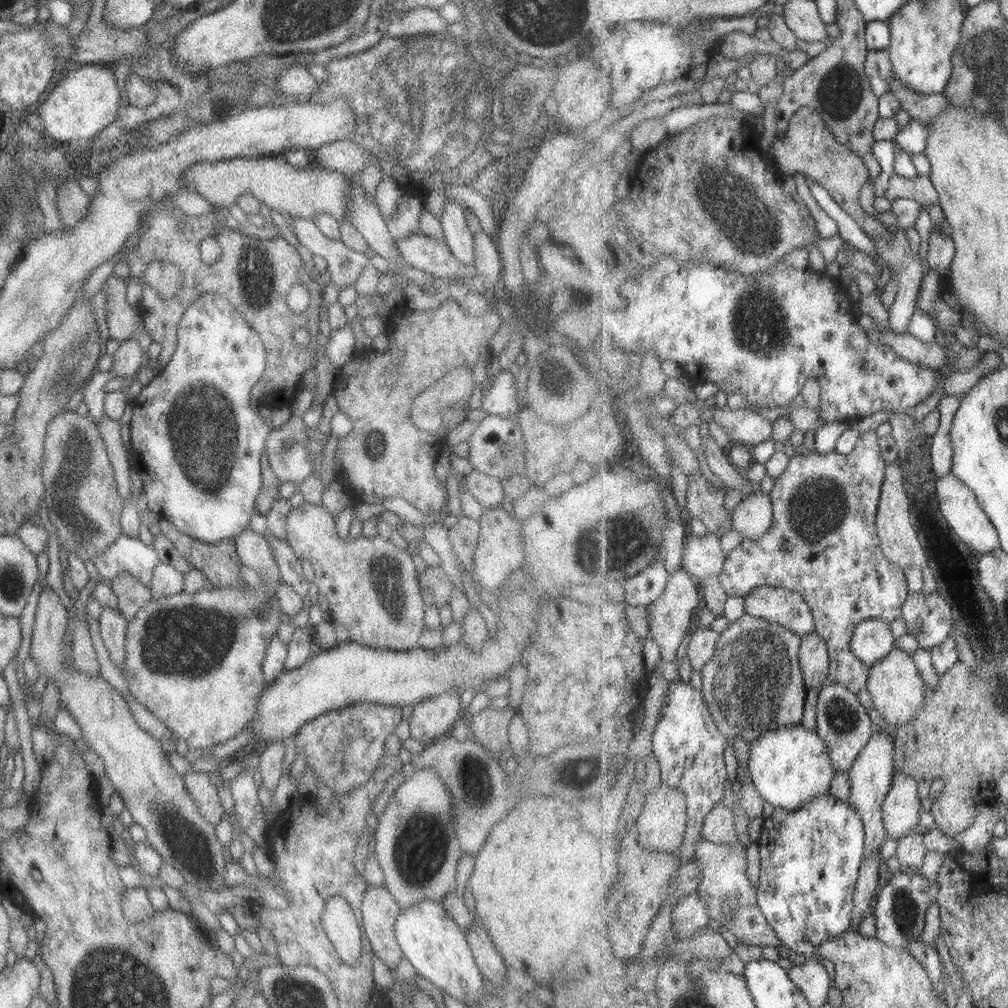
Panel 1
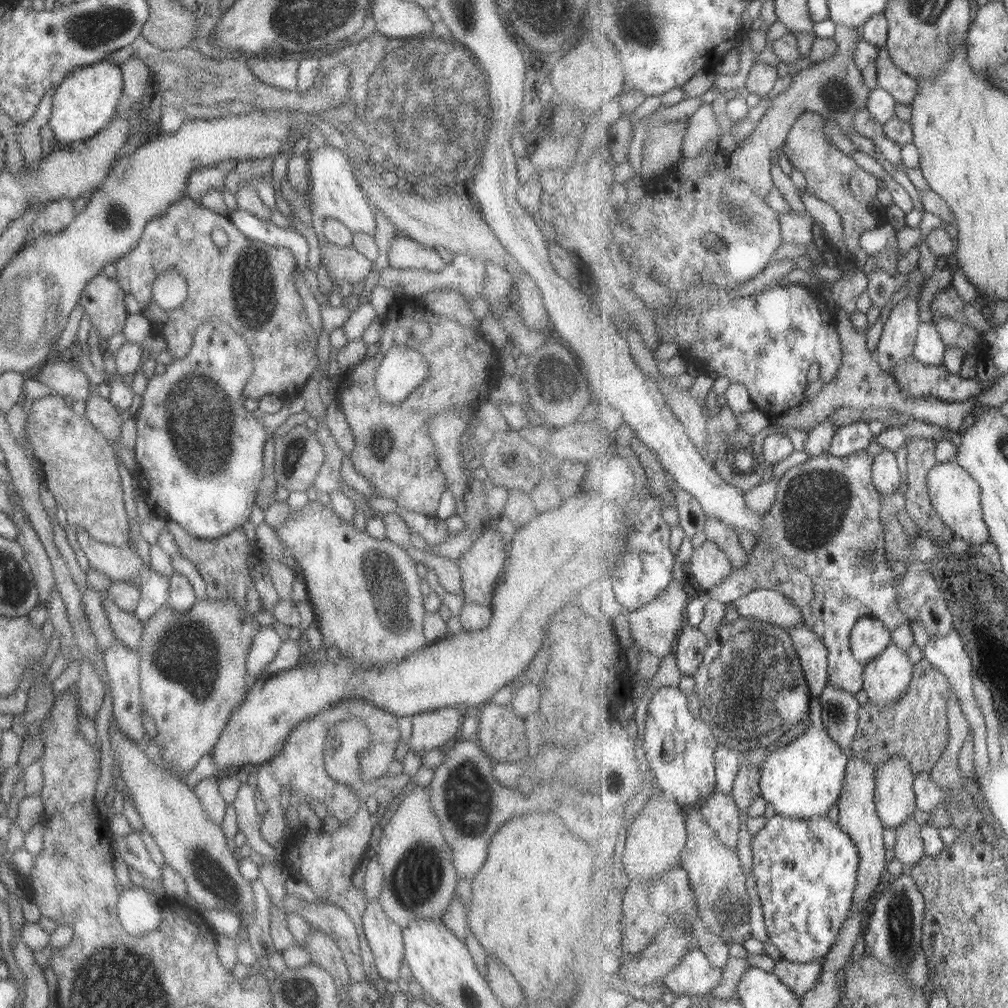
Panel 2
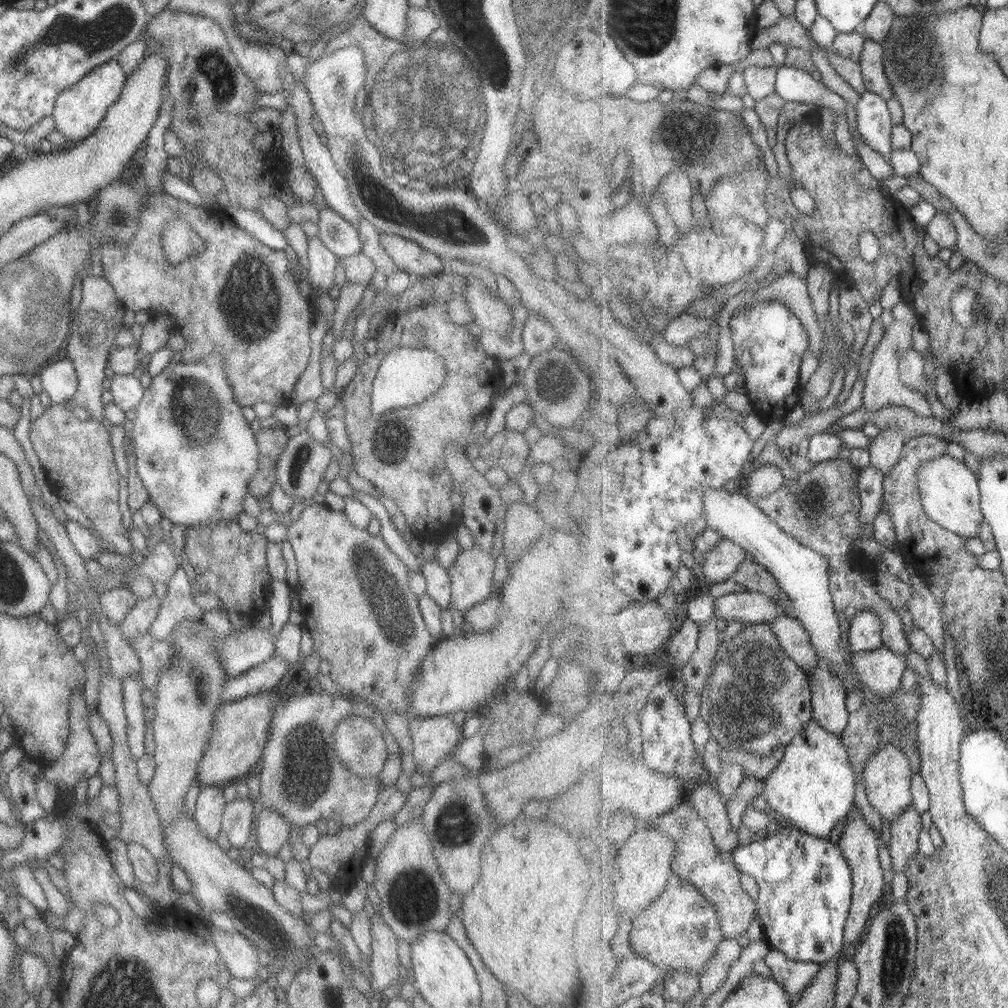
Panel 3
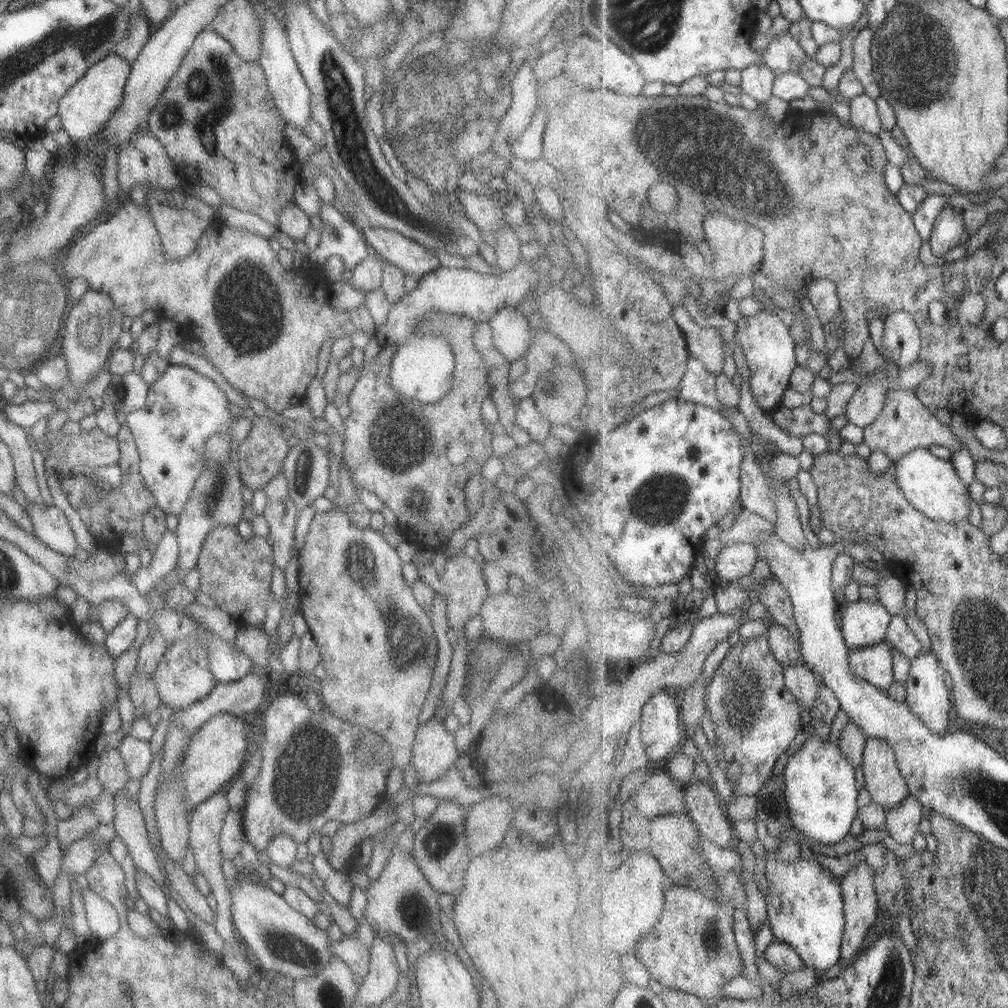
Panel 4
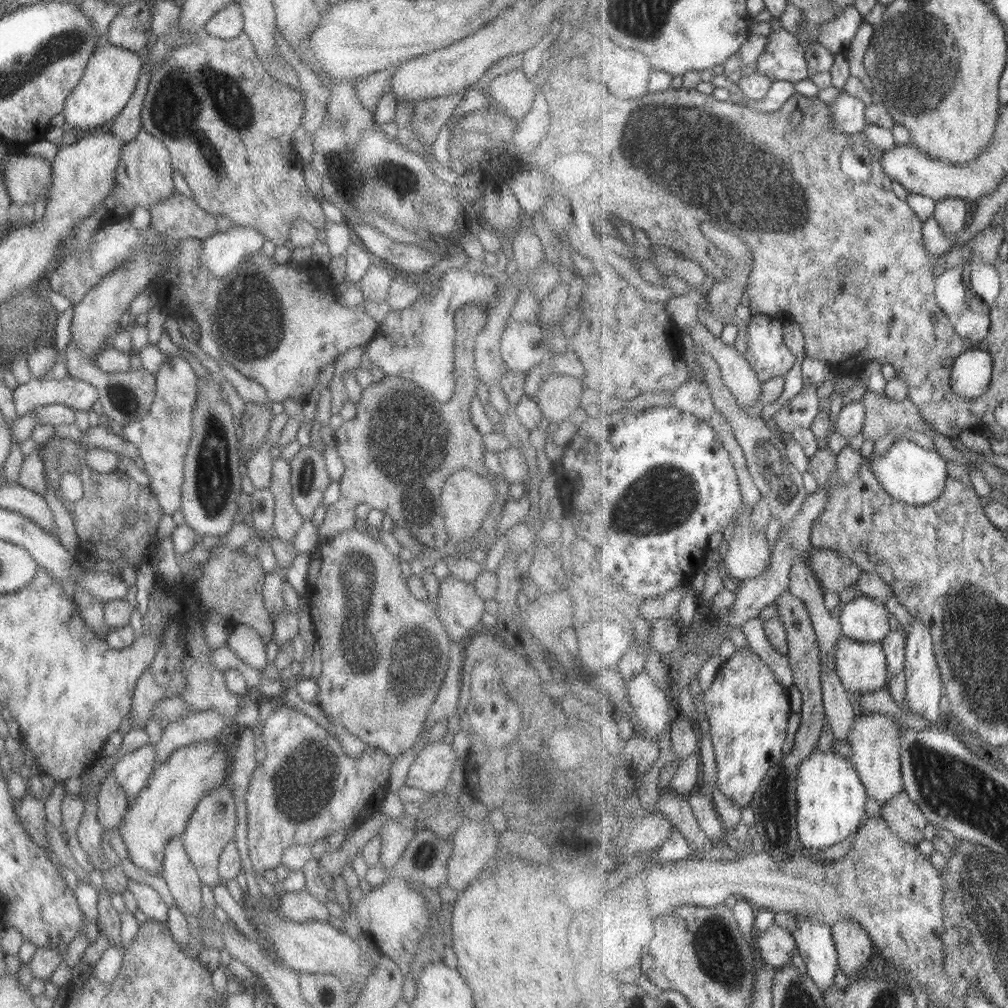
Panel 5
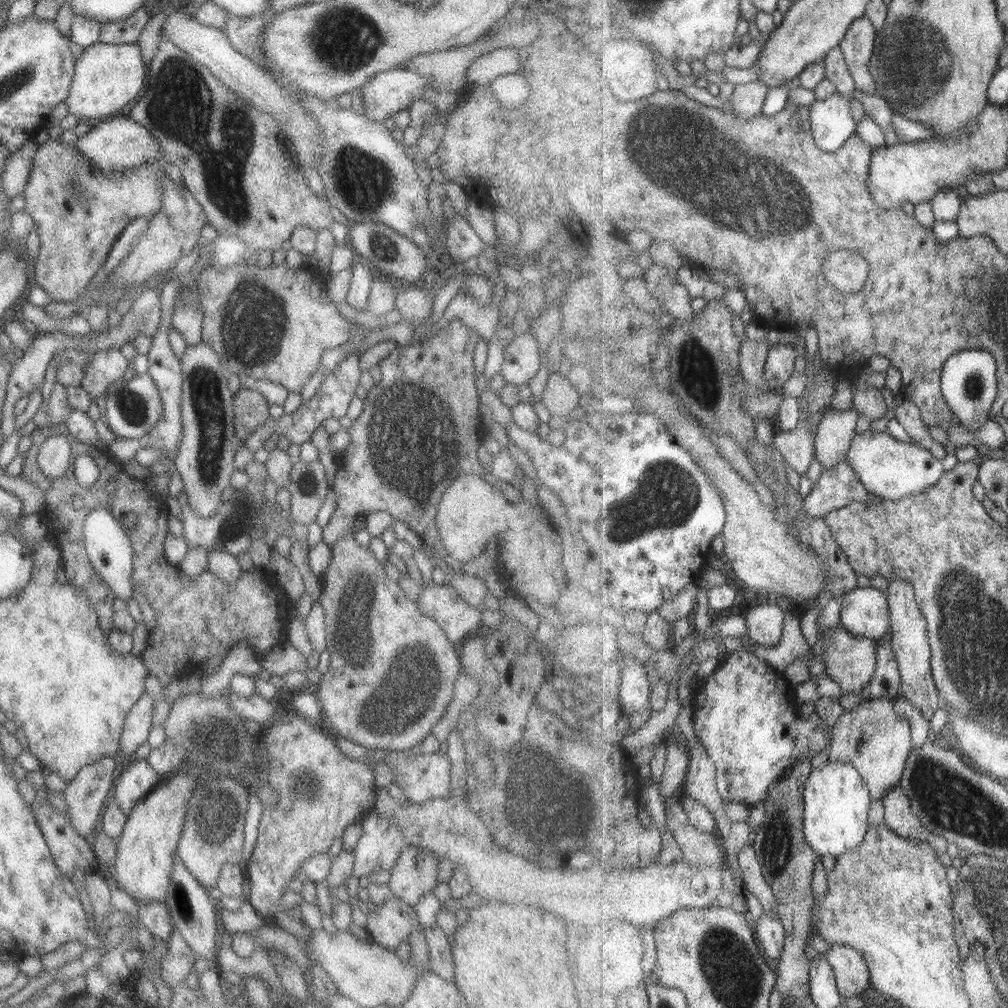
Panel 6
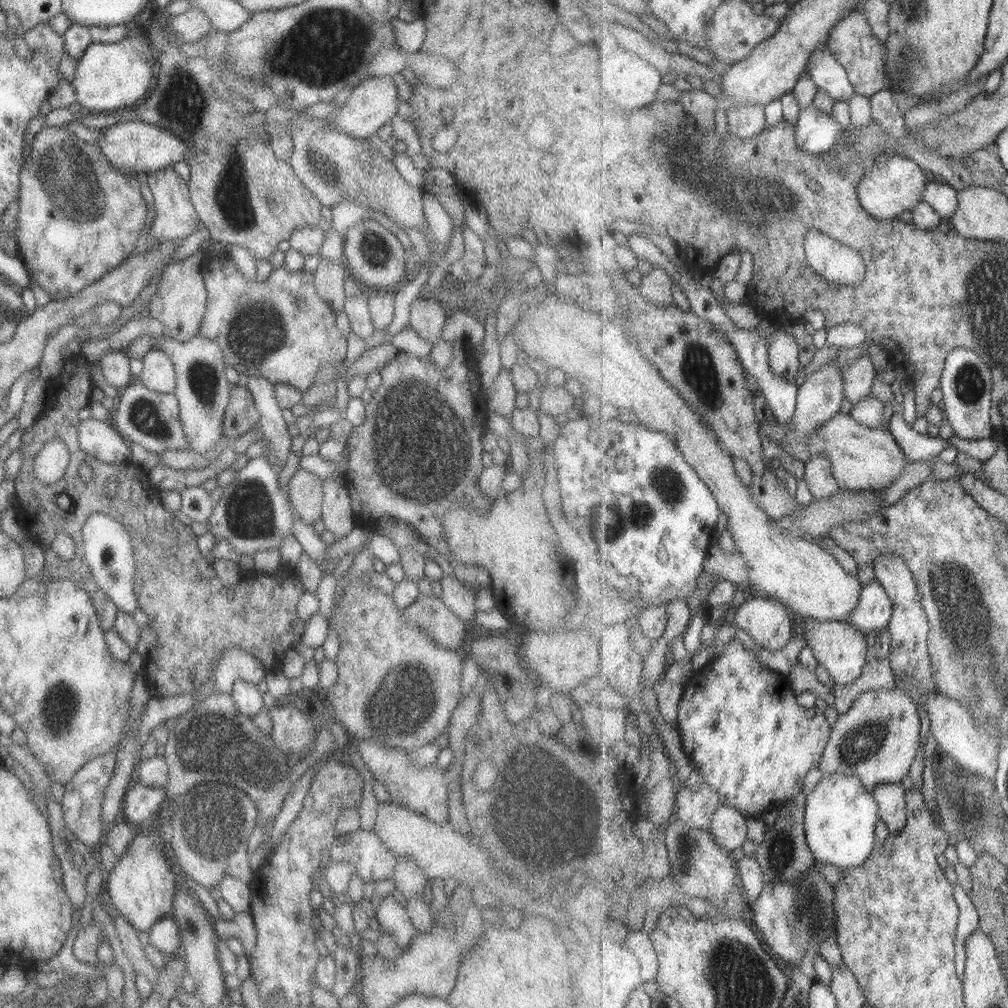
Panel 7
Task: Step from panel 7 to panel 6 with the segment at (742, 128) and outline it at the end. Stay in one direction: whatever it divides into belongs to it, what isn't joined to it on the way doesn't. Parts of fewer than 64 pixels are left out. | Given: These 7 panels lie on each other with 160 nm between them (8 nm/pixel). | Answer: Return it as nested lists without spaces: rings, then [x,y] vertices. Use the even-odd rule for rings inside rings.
[[[760,80],[749,84],[736,85],[731,94],[732,112],[743,120],[764,114],[765,101],[770,93],[767,84]]]

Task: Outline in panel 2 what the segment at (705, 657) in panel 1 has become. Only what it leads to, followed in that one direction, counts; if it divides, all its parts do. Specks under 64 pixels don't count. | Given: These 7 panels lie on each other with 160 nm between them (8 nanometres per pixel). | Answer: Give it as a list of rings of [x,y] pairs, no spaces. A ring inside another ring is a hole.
[[[687,624],[678,638],[675,651],[679,670],[684,675],[696,676],[705,662],[707,650],[709,650],[707,635],[699,627]]]

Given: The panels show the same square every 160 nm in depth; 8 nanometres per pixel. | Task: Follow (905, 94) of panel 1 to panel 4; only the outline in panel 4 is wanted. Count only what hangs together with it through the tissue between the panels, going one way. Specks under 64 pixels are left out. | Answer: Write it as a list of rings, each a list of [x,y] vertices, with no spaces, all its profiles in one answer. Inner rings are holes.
[[[866,26],[858,32],[852,43],[853,63],[852,71],[857,75],[857,78],[865,87],[867,96],[878,99],[882,96],[882,88],[879,86],[875,75],[872,73],[874,69],[873,64],[873,43],[874,30]]]

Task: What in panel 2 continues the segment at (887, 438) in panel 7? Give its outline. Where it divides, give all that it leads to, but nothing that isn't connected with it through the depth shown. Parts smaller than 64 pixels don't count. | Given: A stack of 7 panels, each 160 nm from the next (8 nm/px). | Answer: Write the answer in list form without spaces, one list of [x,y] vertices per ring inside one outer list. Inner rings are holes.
[[[956,460],[937,462],[930,470],[927,483],[932,504],[945,524],[953,529],[955,535],[969,543],[981,546],[991,540],[990,528],[982,509],[982,489],[970,472],[967,472]]]

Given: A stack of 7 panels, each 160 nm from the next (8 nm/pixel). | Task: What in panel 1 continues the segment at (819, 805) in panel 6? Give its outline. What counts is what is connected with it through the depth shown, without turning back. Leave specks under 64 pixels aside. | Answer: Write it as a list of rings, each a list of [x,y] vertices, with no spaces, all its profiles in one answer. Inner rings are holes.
[[[801,724],[784,726],[766,732],[751,746],[752,755],[748,762],[750,778],[759,794],[772,806],[797,810],[811,803],[816,796],[831,790],[836,770],[827,741],[816,730]]]

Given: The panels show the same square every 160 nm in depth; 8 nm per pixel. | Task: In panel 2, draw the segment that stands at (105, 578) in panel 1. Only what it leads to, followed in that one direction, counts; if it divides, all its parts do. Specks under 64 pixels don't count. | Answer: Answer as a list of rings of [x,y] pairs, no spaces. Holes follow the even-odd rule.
[[[75,531],[77,546],[87,558],[88,566],[97,572],[101,572],[112,582],[132,582],[132,578],[145,570],[148,562],[129,547],[130,543],[123,546],[103,544],[89,538],[85,531]]]

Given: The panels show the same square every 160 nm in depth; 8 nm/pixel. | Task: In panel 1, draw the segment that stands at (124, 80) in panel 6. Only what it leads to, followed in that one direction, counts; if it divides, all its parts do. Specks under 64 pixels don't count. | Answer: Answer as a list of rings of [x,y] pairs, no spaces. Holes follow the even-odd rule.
[[[99,64],[76,65],[55,84],[35,113],[41,118],[43,135],[67,144],[69,140],[85,140],[97,135],[115,118],[121,105],[120,90],[109,68]]]

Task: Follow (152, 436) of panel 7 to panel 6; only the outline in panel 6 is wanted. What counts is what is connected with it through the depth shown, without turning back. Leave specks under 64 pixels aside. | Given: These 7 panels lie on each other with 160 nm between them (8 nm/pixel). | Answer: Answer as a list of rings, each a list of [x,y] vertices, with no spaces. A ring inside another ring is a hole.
[[[146,373],[135,375],[129,382],[121,379],[105,389],[105,414],[102,418],[107,429],[118,439],[141,439],[161,418],[161,402],[157,388]]]

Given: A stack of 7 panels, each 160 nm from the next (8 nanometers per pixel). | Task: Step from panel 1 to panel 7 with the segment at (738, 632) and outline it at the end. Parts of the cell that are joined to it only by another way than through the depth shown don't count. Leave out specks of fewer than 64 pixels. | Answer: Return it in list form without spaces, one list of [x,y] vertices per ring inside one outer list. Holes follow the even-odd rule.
[[[738,640],[730,642],[718,657],[699,672],[692,673],[685,682],[678,712],[681,745],[689,760],[694,761],[694,768],[698,768],[706,783],[720,794],[725,806],[736,808],[753,819],[762,819],[772,807],[785,806],[795,800],[804,790],[805,778],[811,769],[820,766],[833,726],[825,711],[797,704],[795,694],[786,674],[763,666]]]

